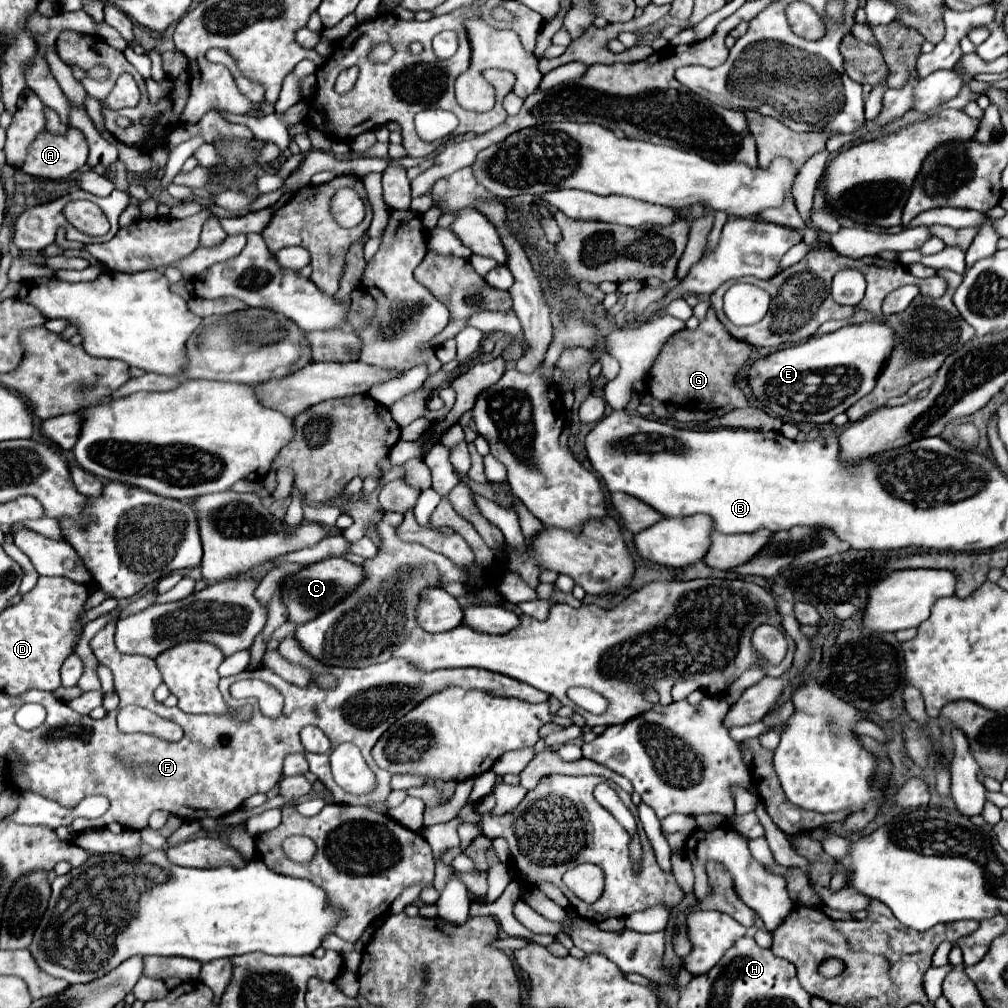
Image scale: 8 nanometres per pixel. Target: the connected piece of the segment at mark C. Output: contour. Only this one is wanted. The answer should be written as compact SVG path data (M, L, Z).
M323 559L319 563L311 563L303 567L301 571L285 577L279 585L281 601L287 607L287 621L295 625L303 625L323 613L325 609L331 609L337 601L343 601L349 593L357 589L357 585L365 581L365 569L361 565L355 565L347 559Z

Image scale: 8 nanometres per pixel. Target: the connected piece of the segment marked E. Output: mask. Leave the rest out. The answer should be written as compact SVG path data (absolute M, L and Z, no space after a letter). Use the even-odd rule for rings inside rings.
M879 321L851 325L757 359L749 369L747 385L769 415L787 417L787 421L793 423L821 425L829 423L835 415L845 413L875 387L875 379L891 349L893 329L887 325ZM811 375L819 375L819 387L811 385Z

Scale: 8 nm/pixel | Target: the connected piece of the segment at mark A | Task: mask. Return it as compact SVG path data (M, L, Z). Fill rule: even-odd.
M69 127L63 135L41 131L29 145L23 173L43 179L67 179L87 163L89 145L83 131Z

